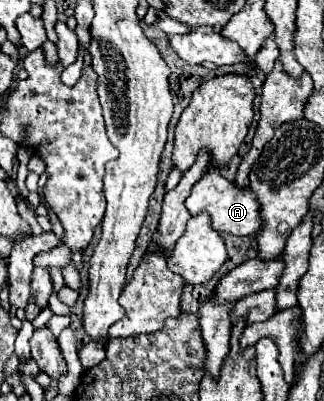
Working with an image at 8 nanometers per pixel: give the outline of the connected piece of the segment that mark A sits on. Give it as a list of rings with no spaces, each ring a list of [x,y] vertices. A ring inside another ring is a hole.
[[[216,169],[202,175],[202,179],[194,185],[190,197],[186,199],[186,207],[190,215],[198,215],[206,211],[210,215],[212,227],[218,233],[232,233],[238,237],[254,235],[260,231],[260,205],[250,189],[238,189],[234,183],[230,183],[226,177],[222,177]]]

